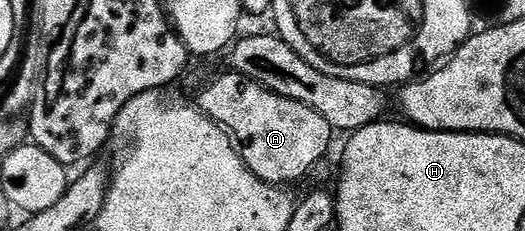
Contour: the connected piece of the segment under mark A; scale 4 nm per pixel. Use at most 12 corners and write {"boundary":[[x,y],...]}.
{"boundary":[[233,70],[196,104],[248,170],[291,186],[335,129]]}

